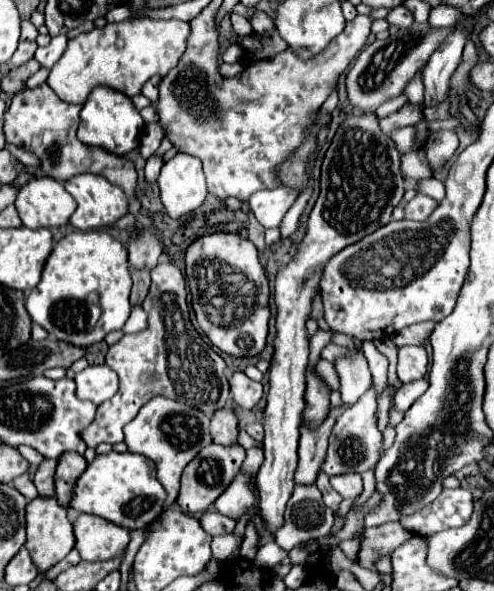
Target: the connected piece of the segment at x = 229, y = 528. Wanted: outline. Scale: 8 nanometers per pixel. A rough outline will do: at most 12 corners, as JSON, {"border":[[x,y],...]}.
{"border":[[206,511],[202,527],[210,535],[232,533],[236,521]]}

